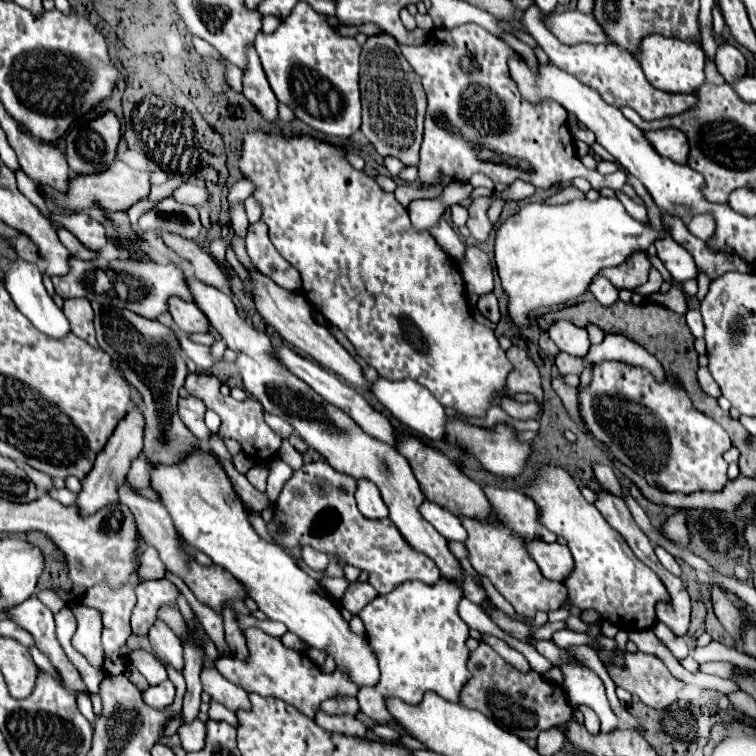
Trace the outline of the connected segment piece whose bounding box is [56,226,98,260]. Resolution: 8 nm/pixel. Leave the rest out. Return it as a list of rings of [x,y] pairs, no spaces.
[[[56,228],[56,232],[58,232],[58,238],[60,238],[60,242],[68,248],[68,252],[72,254],[72,256],[76,256],[76,258],[82,258],[82,260],[90,260],[90,258],[94,258],[94,256],[98,256],[98,254],[92,254],[92,250],[84,250],[84,246],[80,246],[80,240],[72,234],[72,232],[68,232],[68,230],[64,230],[64,228]]]

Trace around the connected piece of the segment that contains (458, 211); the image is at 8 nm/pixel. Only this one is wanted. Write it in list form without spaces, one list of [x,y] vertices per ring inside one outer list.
[[[454,204],[452,205],[452,208],[450,208],[450,211],[451,211],[451,220],[454,223],[454,225],[460,228],[461,226],[464,226],[466,224],[468,219],[467,208],[461,206],[460,204]]]

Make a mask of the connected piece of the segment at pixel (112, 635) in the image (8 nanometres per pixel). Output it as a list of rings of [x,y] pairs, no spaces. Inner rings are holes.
[[[106,582],[92,586],[84,598],[80,598],[80,604],[88,606],[88,608],[96,608],[102,614],[102,644],[104,644],[104,672],[106,674],[124,674],[128,668],[128,656],[124,656],[120,652],[120,648],[126,644],[130,632],[130,612],[136,604],[136,594],[134,594],[134,586],[130,582],[122,584],[118,590],[110,588]]]

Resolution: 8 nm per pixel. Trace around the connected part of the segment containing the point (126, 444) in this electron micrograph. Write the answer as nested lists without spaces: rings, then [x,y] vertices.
[[[134,406],[124,416],[124,420],[120,420],[114,434],[108,438],[106,446],[96,456],[92,472],[82,480],[82,492],[78,494],[78,506],[80,506],[82,514],[94,514],[102,506],[118,502],[118,486],[126,480],[126,472],[130,470],[132,460],[138,458],[138,454],[142,450],[142,432],[144,432],[142,428],[144,428],[144,416],[140,414],[138,406]]]

